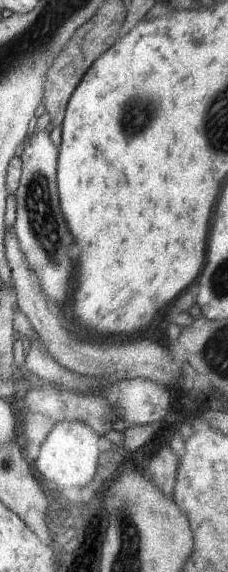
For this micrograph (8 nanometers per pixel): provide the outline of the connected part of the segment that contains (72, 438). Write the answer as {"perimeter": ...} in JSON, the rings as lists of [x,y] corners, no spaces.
{"perimeter":[[[78,420],[58,422],[40,446],[38,457],[35,459],[36,469],[50,484],[74,494],[79,488],[92,482],[98,469],[98,455],[105,445],[103,437],[100,437],[87,423]]]}

